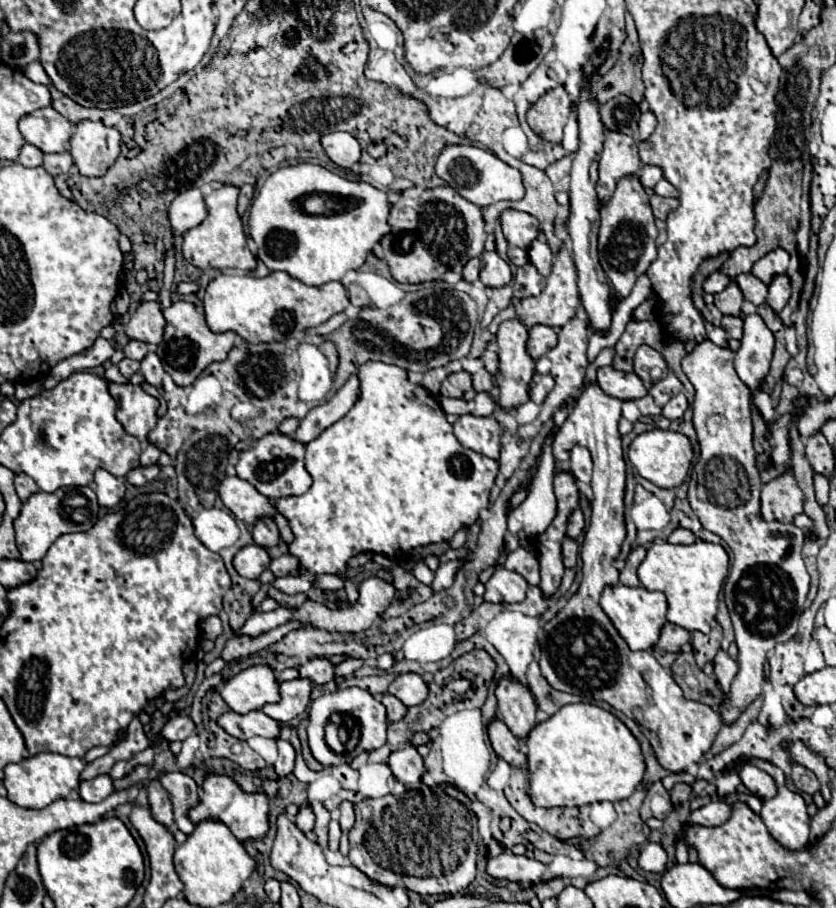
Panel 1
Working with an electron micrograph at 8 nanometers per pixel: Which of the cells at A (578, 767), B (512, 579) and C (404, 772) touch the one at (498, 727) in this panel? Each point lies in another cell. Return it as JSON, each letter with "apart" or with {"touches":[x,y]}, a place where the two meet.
{"A":{"touches":[526,759]},"B":"apart","C":"apart"}

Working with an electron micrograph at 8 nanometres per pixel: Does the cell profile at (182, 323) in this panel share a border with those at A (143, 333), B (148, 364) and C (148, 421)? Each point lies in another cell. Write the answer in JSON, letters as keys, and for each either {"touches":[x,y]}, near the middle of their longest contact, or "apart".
{"A":{"touches":[163,328]},"B":{"touches":[159,360]},"C":"apart"}

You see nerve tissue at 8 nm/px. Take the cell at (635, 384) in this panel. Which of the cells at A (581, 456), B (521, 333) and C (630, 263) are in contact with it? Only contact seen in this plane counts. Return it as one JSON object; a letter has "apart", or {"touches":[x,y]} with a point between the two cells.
{"A":"apart","B":"apart","C":"apart"}

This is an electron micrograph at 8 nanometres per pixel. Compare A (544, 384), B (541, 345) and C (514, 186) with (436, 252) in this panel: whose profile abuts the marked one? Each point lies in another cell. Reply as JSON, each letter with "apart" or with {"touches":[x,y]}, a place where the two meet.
{"A":"apart","B":"apart","C":{"touches":[463,196]}}

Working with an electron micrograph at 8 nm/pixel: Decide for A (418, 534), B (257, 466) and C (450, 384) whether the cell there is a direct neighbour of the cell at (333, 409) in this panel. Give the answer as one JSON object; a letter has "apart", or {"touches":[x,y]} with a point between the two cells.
{"A":{"touches":[343,415]},"B":{"touches":[298,441]},"C":"apart"}

